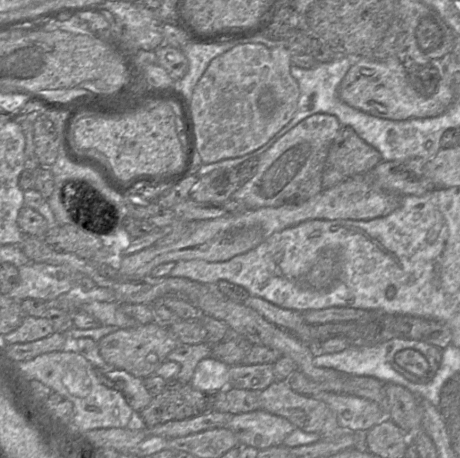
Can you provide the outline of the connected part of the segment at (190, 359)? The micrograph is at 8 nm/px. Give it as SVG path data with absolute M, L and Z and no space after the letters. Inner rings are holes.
M207 342L194 345L178 344L178 346L168 354L166 361L178 363L180 365L180 371L175 376L174 381L168 382L180 382L183 384L190 384L195 372L195 368L202 359L211 356L211 349L212 345Z

